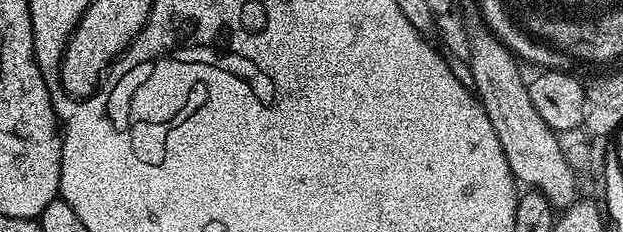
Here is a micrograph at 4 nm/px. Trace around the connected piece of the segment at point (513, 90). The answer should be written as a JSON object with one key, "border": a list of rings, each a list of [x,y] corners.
{"border":[[[485,28],[473,30],[468,37],[471,86],[477,101],[487,112],[487,120],[491,120],[491,128],[495,128],[495,136],[499,136],[514,179],[521,184],[526,182],[526,187],[541,193],[553,208],[564,208],[578,201],[578,175],[573,173],[563,156],[560,137],[546,124],[543,116],[535,112],[529,87],[526,79],[521,79],[519,62],[513,51]]]}

